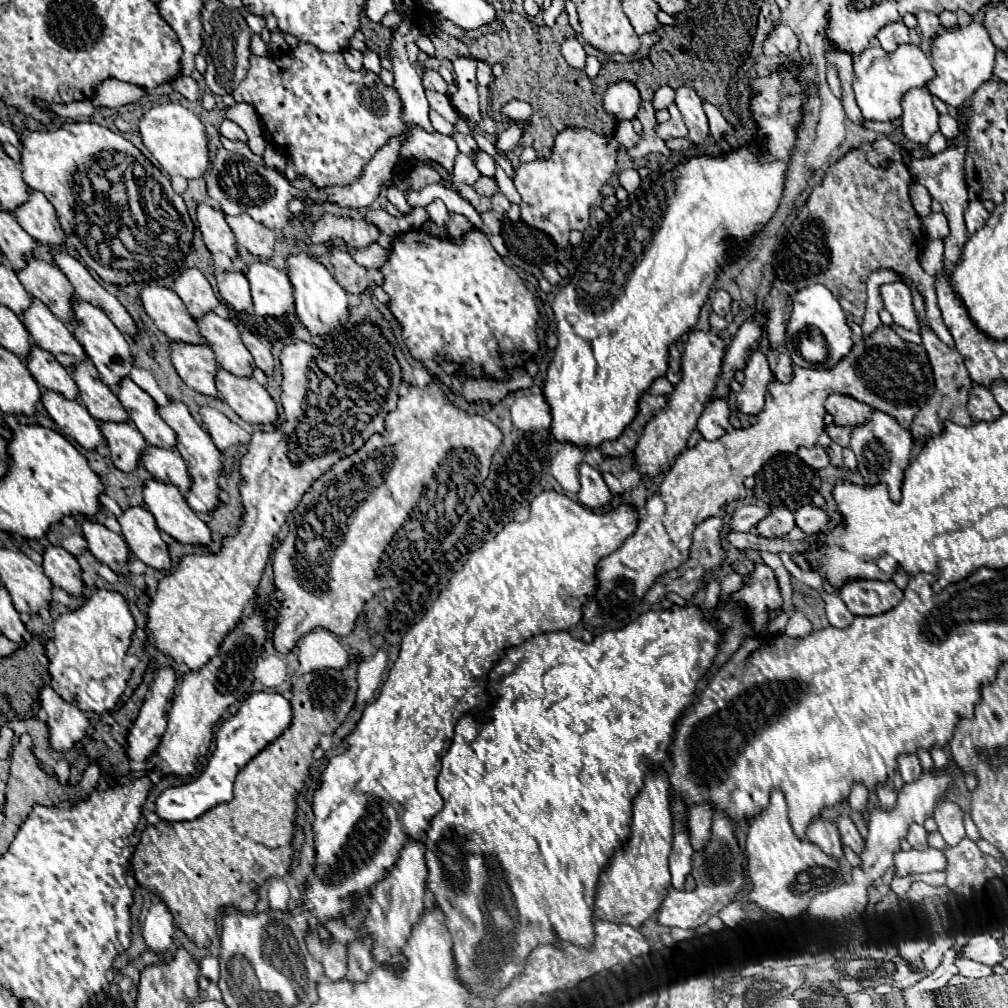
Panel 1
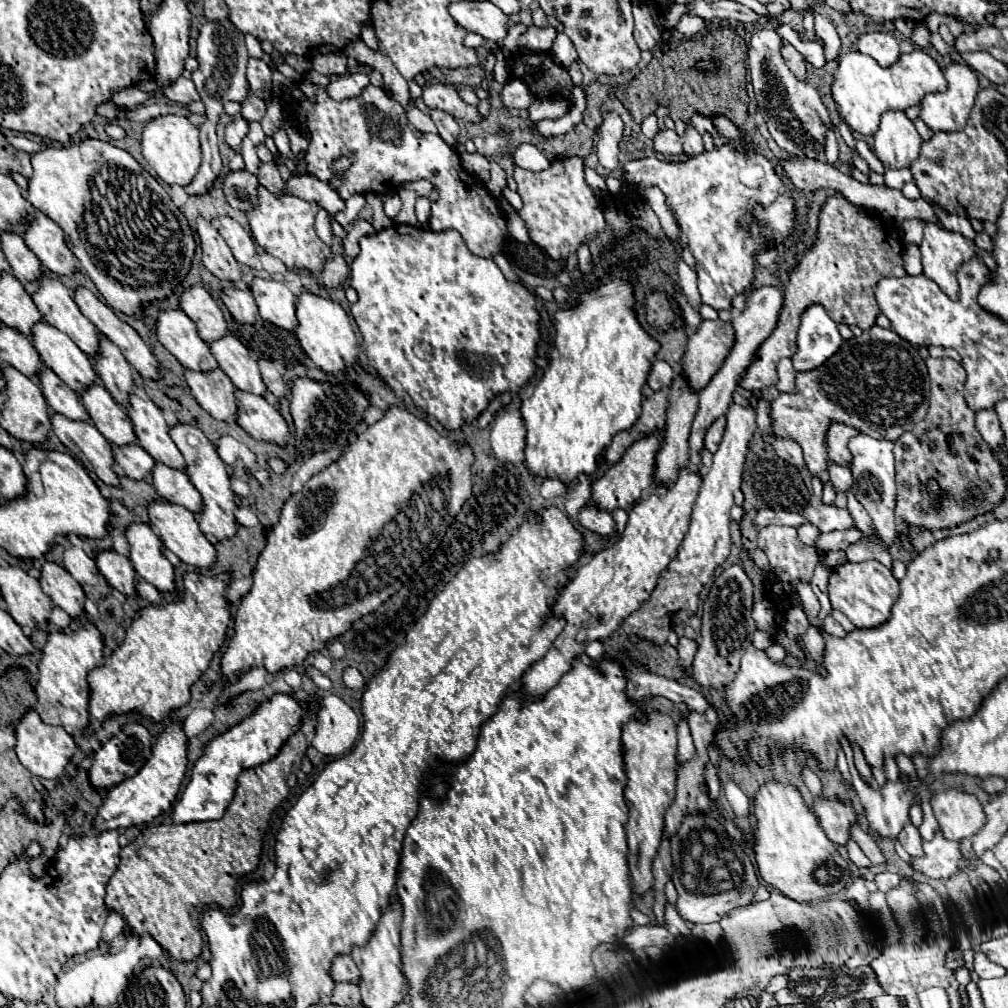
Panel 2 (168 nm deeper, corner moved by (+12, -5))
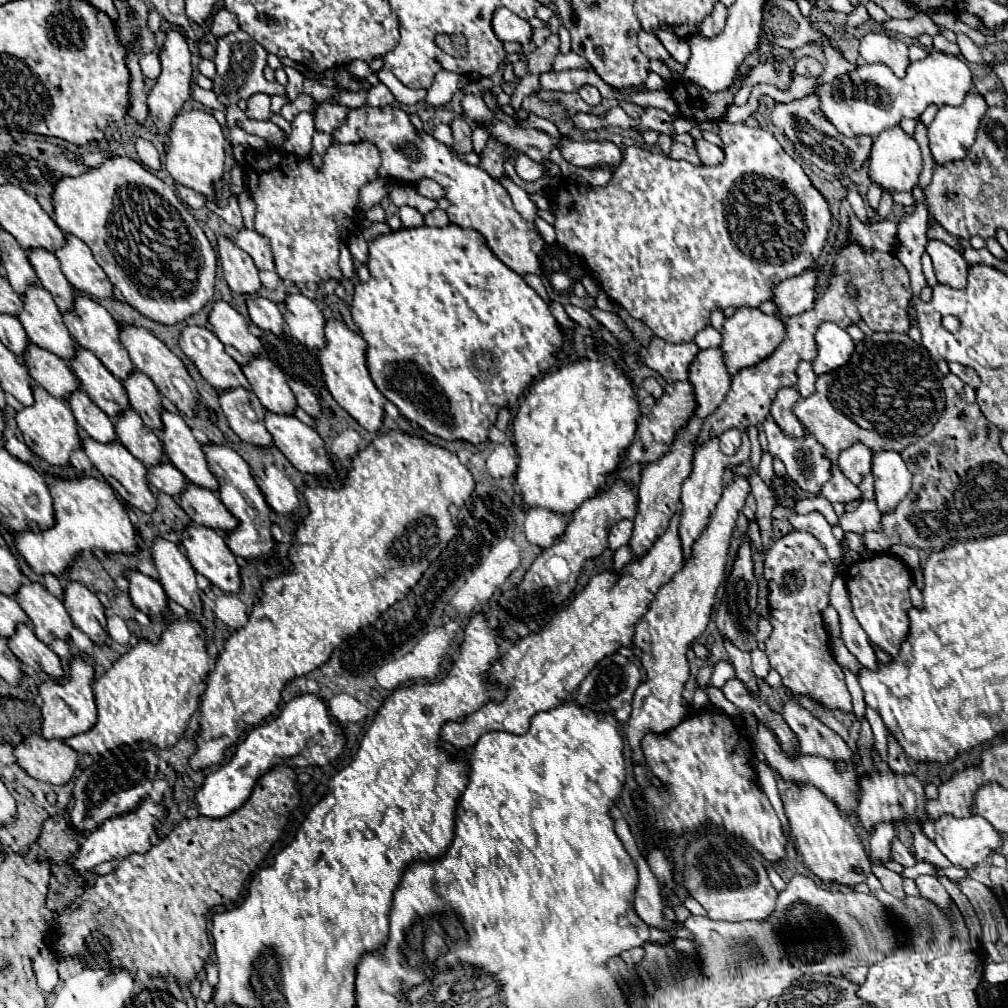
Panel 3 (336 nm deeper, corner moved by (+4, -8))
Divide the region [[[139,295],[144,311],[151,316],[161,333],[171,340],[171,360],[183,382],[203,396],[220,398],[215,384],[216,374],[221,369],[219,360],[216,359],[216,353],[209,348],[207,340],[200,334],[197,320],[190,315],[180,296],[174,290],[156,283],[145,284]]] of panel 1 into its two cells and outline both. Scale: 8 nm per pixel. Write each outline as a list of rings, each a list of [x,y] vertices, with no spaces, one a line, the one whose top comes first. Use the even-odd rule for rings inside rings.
[[[147,283],[139,295],[144,311],[171,342],[208,345],[200,334],[197,320],[190,315],[190,311],[174,290],[156,283]]]
[[[171,342],[171,360],[188,387],[203,396],[220,398],[215,379],[221,366],[209,345]]]

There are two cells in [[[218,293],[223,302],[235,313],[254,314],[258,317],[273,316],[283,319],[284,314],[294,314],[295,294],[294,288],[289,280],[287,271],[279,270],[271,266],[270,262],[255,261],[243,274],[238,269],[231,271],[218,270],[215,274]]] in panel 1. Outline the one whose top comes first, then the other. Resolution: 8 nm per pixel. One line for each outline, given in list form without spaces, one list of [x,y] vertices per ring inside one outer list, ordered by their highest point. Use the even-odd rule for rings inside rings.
[[[258,260],[250,265],[245,275],[250,284],[254,315],[283,319],[288,312],[294,314],[295,294],[287,271]]]
[[[238,269],[231,271],[218,270],[215,274],[218,293],[223,302],[235,313],[253,314],[252,295],[246,275]]]

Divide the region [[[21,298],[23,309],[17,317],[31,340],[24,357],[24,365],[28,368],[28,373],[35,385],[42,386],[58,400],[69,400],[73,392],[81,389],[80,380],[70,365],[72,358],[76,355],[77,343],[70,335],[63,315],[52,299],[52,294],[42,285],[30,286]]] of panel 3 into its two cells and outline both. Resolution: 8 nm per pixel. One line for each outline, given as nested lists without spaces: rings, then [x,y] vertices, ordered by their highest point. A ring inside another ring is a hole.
[[[33,285],[21,298],[23,309],[17,317],[31,344],[71,362],[76,355],[77,343],[70,335],[52,294],[42,285]]]
[[[36,344],[28,346],[24,365],[33,383],[42,386],[58,400],[69,400],[73,392],[81,389],[80,380],[72,371],[70,362]]]

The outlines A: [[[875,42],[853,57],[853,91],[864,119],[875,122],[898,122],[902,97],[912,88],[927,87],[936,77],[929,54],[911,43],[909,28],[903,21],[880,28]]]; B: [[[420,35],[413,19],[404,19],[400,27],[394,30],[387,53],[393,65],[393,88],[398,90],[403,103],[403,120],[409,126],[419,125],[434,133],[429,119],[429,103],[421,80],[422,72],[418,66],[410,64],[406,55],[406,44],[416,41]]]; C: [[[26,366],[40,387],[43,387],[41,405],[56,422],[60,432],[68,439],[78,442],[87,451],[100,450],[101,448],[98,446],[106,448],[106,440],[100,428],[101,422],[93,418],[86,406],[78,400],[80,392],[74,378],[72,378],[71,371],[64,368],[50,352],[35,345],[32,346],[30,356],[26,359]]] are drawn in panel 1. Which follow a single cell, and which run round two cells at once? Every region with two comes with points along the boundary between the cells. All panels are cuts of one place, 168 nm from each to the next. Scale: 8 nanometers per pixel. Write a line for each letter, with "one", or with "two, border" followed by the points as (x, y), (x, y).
A: two, border (875, 43), (888, 52), (892, 52), (901, 43), (910, 43)
B: one
C: two, border (44, 390), (50, 389), (68, 399), (77, 400)

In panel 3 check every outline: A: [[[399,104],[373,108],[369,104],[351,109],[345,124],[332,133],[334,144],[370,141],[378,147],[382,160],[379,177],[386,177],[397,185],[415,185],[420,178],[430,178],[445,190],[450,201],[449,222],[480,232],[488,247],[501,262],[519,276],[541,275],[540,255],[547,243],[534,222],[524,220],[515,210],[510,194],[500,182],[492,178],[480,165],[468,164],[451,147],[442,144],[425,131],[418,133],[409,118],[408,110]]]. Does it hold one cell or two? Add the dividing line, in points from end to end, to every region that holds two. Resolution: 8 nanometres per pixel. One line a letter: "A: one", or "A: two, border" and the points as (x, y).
A: one

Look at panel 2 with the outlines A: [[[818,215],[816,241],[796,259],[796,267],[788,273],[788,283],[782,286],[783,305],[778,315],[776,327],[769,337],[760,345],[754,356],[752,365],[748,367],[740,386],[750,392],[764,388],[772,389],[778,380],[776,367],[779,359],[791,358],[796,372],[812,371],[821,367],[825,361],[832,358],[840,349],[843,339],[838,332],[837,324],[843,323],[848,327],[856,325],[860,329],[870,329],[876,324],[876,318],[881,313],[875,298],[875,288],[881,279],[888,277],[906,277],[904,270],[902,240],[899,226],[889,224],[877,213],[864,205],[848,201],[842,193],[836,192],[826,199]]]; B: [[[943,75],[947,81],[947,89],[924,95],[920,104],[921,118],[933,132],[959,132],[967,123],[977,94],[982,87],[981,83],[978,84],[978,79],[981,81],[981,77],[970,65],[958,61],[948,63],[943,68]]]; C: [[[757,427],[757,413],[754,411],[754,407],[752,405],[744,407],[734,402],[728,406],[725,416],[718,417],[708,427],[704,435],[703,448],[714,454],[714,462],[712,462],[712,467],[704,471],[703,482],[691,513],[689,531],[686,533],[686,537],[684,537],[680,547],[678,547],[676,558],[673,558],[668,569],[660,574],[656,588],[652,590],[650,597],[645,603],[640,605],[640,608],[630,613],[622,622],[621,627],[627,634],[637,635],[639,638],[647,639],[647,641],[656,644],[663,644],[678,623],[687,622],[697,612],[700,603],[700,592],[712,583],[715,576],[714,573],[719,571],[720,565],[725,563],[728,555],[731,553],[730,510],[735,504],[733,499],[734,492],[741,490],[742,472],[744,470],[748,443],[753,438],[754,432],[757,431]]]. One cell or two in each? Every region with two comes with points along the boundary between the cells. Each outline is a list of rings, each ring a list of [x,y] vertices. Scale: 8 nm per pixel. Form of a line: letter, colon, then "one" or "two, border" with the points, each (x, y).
A: two, border (837, 323), (819, 304), (810, 304), (800, 315), (795, 338), (796, 349), (791, 357)
B: one
C: two, border (725, 416), (724, 430), (715, 453)

